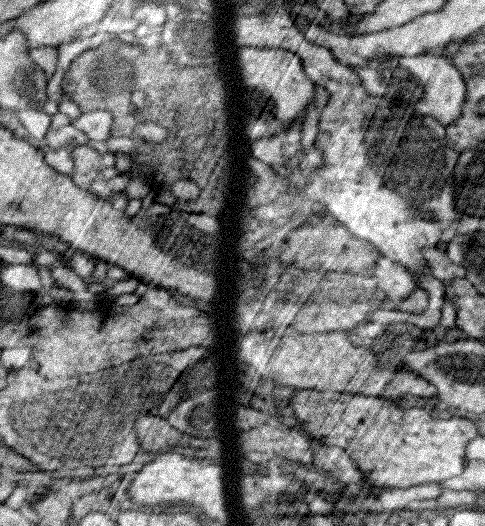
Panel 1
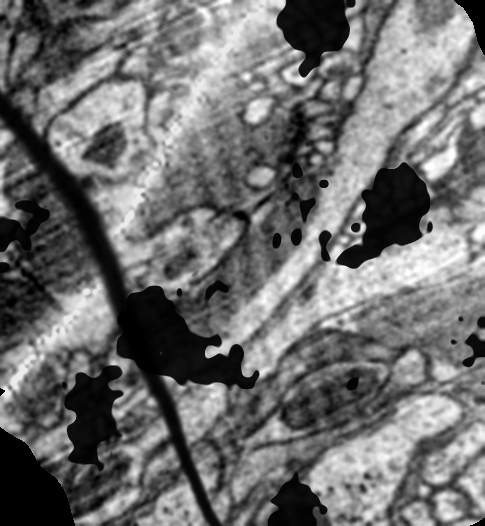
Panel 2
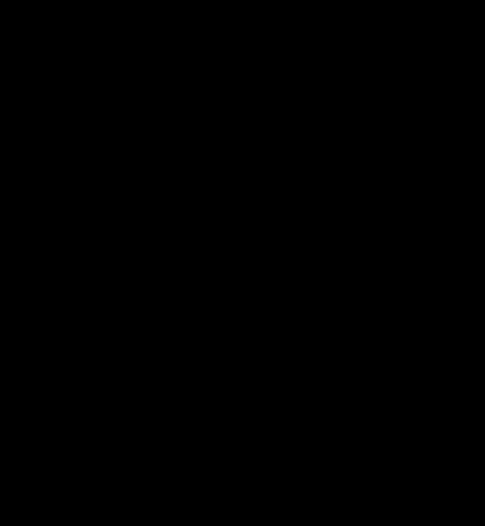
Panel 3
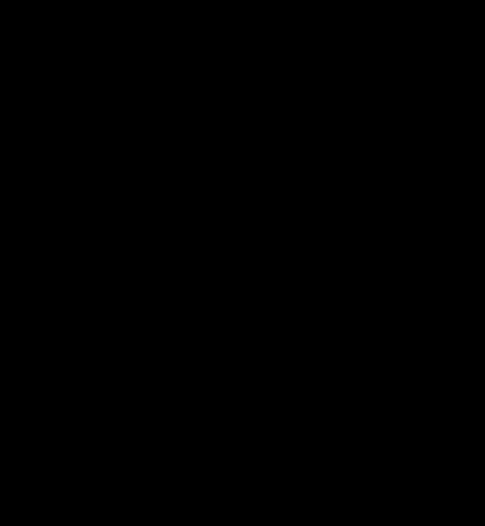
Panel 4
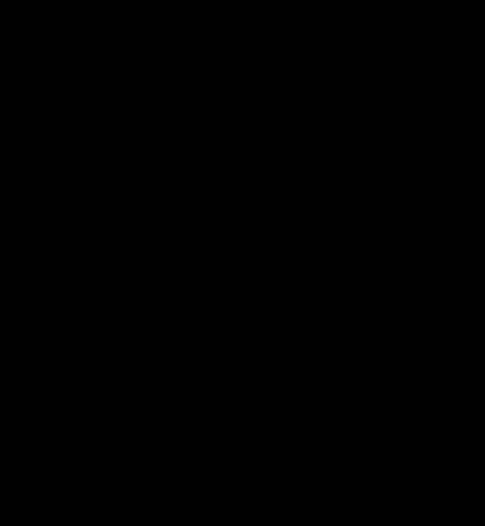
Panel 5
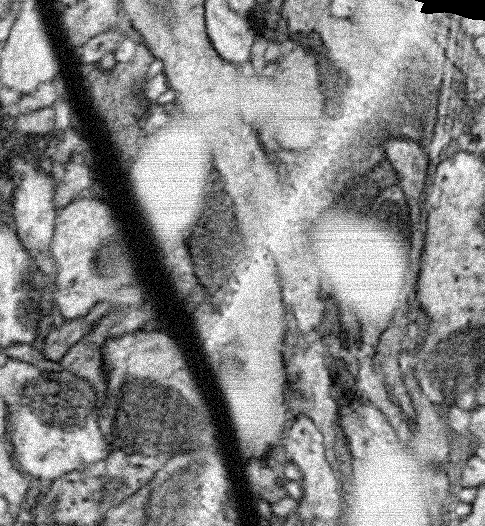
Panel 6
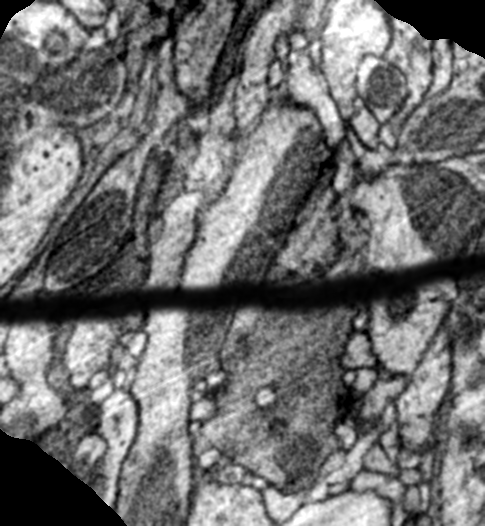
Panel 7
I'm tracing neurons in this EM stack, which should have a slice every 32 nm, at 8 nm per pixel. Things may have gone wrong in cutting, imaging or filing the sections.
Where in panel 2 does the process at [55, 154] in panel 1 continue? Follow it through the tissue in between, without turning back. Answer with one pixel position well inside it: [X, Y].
[353, 84]

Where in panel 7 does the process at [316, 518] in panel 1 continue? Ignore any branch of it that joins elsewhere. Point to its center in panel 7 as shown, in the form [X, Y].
[91, 10]

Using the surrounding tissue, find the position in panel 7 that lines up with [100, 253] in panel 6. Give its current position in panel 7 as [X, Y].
[403, 309]

